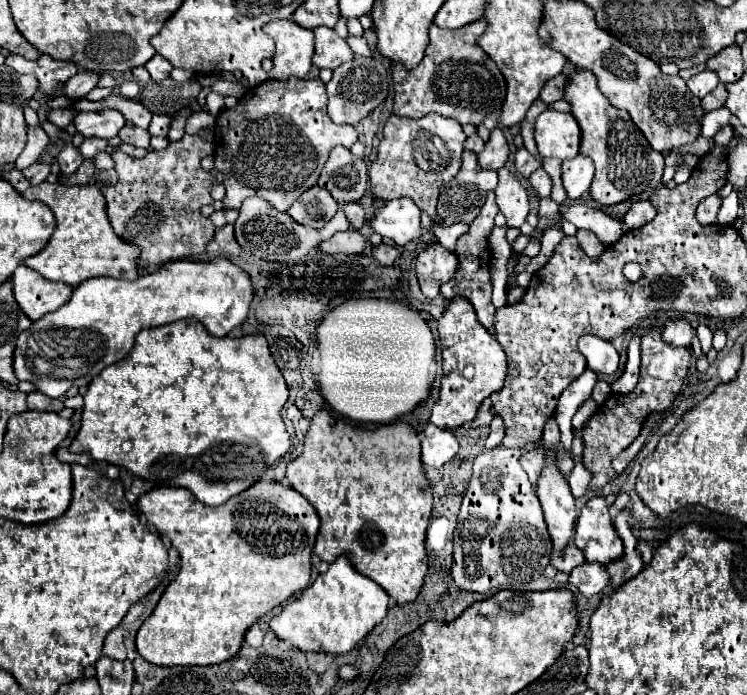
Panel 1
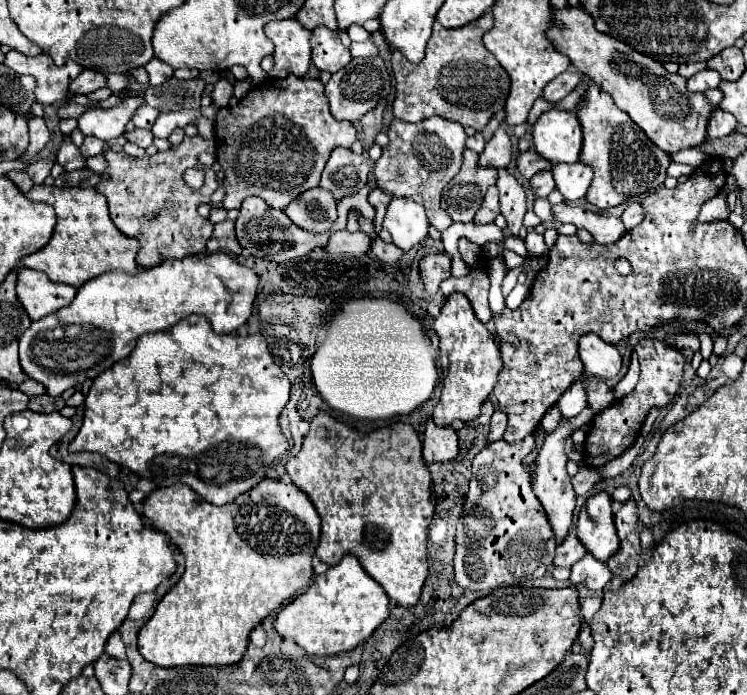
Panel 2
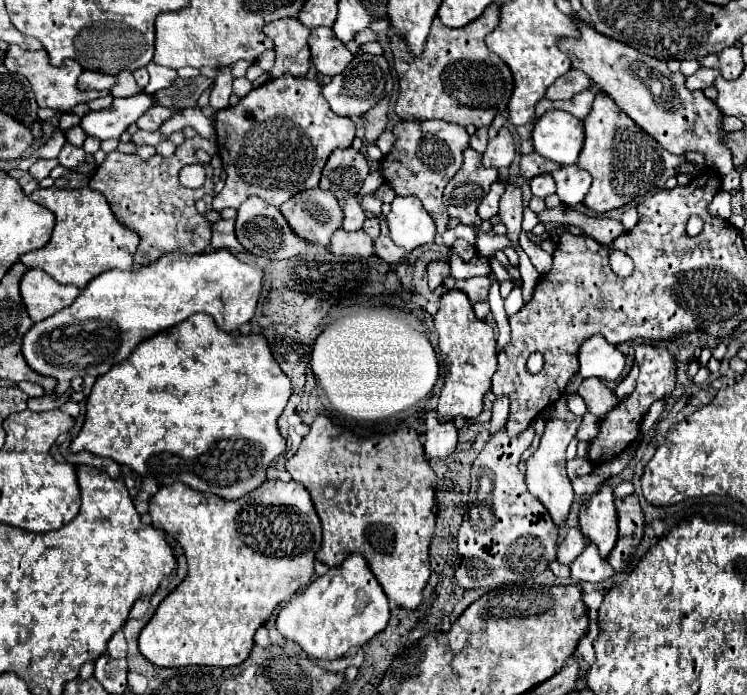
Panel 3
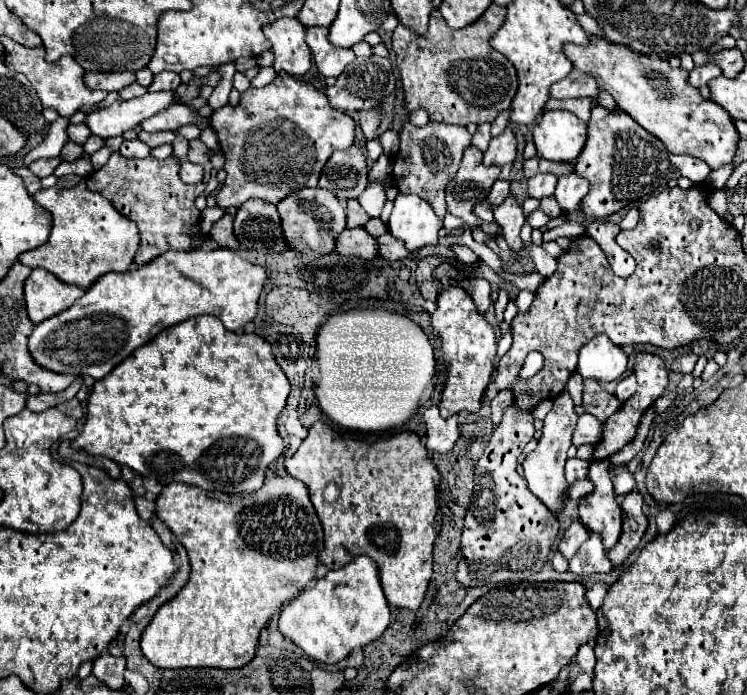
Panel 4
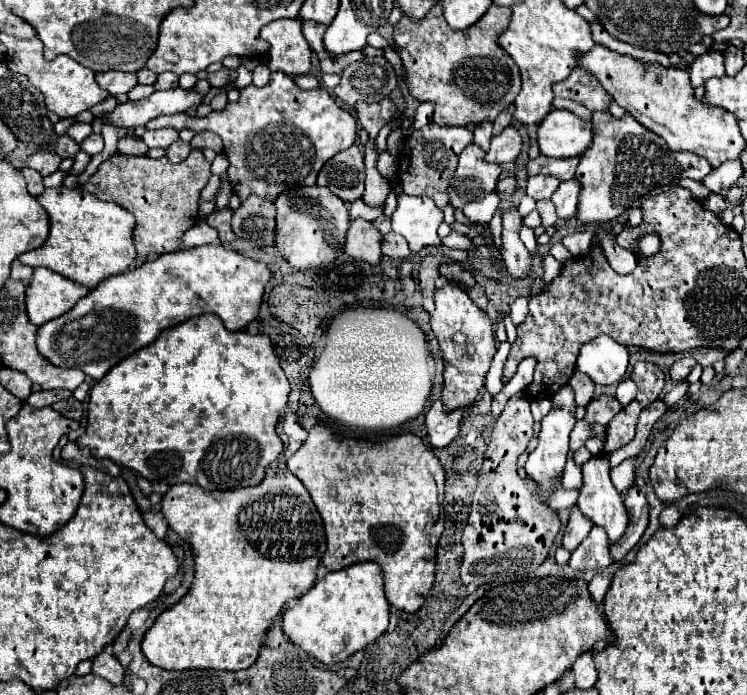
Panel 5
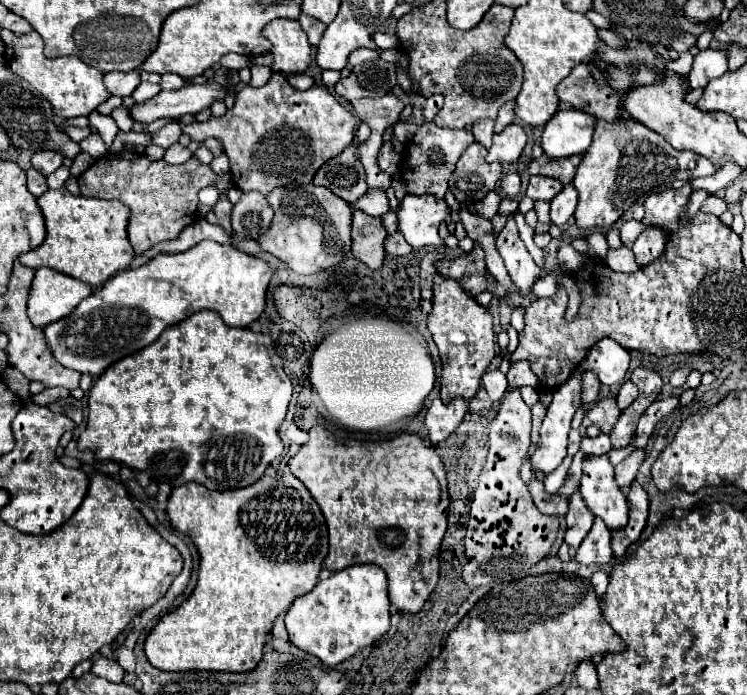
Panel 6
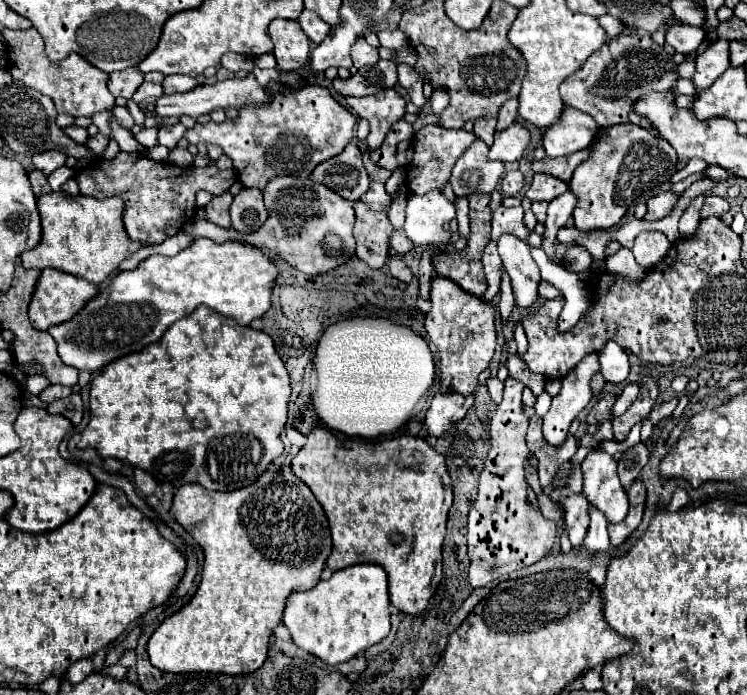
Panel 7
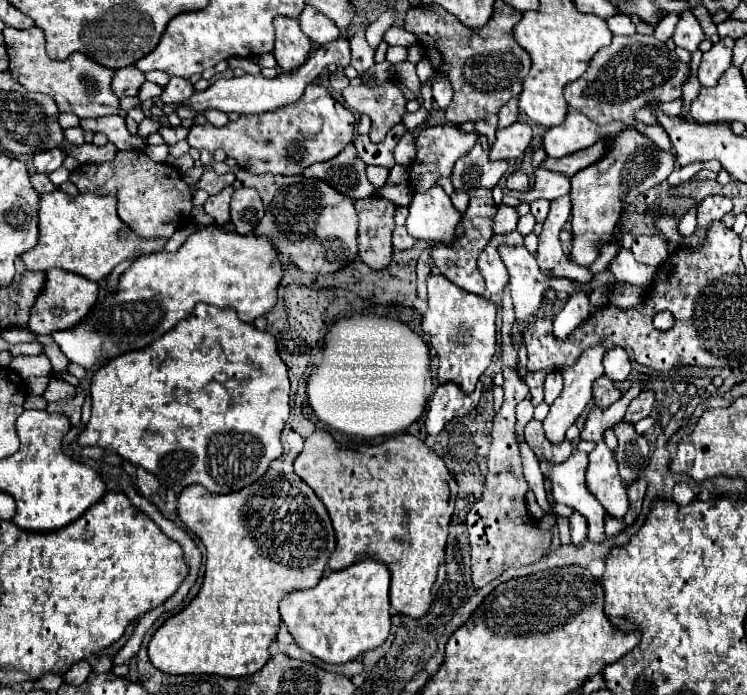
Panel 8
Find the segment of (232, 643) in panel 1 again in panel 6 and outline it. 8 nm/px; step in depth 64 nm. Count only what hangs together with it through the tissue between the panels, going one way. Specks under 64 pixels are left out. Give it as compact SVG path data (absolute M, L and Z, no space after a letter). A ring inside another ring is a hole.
M266 470L262 480L240 490L212 492L196 482L176 486L170 492L166 514L176 532L188 530L200 554L200 570L190 598L174 612L162 616L148 634L144 642L148 660L154 668L168 672L248 672L256 668L276 616L318 582L322 560L328 552L328 532L318 504L292 472Z

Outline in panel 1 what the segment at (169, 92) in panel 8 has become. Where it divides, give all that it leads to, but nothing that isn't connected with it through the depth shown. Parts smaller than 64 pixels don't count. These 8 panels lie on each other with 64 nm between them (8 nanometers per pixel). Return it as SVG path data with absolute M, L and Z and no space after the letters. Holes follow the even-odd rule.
M154 54L154 56L146 62L146 70L150 72L150 76L152 76L152 80L154 80L154 82L160 82L160 80L164 80L164 78L168 78L168 76L170 76L172 64L170 64L164 56Z

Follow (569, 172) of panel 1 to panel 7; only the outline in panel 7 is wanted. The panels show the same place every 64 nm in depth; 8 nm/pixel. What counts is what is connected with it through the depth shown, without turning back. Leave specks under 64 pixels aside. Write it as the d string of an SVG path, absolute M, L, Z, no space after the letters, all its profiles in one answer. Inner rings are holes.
M570 190L560 194L556 200L550 202L548 218L544 222L546 234L544 234L544 244L542 244L544 252L548 254L548 258L552 258L552 254L554 254L554 242L556 242L558 228L562 228L570 220L574 208L576 208L576 194L572 194Z

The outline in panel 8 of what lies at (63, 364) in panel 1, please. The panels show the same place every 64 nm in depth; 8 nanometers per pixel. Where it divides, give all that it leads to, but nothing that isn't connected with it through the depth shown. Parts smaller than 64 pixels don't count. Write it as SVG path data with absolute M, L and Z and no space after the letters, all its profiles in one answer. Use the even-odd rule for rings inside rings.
M210 224L192 234L174 254L154 252L140 256L120 276L116 292L112 290L96 302L80 324L52 332L52 338L58 342L68 362L92 370L110 358L140 350L158 340L180 320L188 318L198 302L232 308L242 322L252 322L254 318L268 314L276 304L280 280L282 266L270 240L240 236Z

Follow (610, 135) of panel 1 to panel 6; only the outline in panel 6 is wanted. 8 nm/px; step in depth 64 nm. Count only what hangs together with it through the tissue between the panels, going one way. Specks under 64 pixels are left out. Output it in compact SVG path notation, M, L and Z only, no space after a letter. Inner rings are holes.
M620 118L614 122L596 120L594 142L582 156L572 180L578 190L578 206L574 212L576 226L612 226L640 198L670 188L674 180L694 180L700 176L710 176L716 170L718 168L714 164L694 152L674 150L660 134L632 118ZM690 162L696 162L694 170L688 168Z

